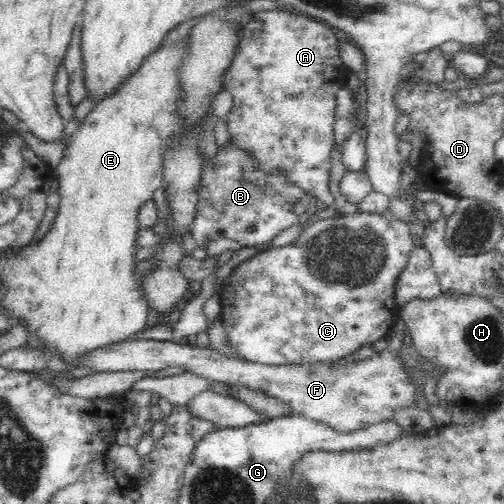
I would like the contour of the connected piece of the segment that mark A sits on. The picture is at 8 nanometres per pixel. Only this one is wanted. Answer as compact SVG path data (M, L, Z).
M284 8L256 12L238 35L237 55L223 76L224 88L233 97L233 106L226 118L229 142L248 151L264 173L280 169L288 181L306 194L322 200L327 207L334 207L334 196L328 188L330 151L335 145L336 92L345 86L337 31L322 21Z

